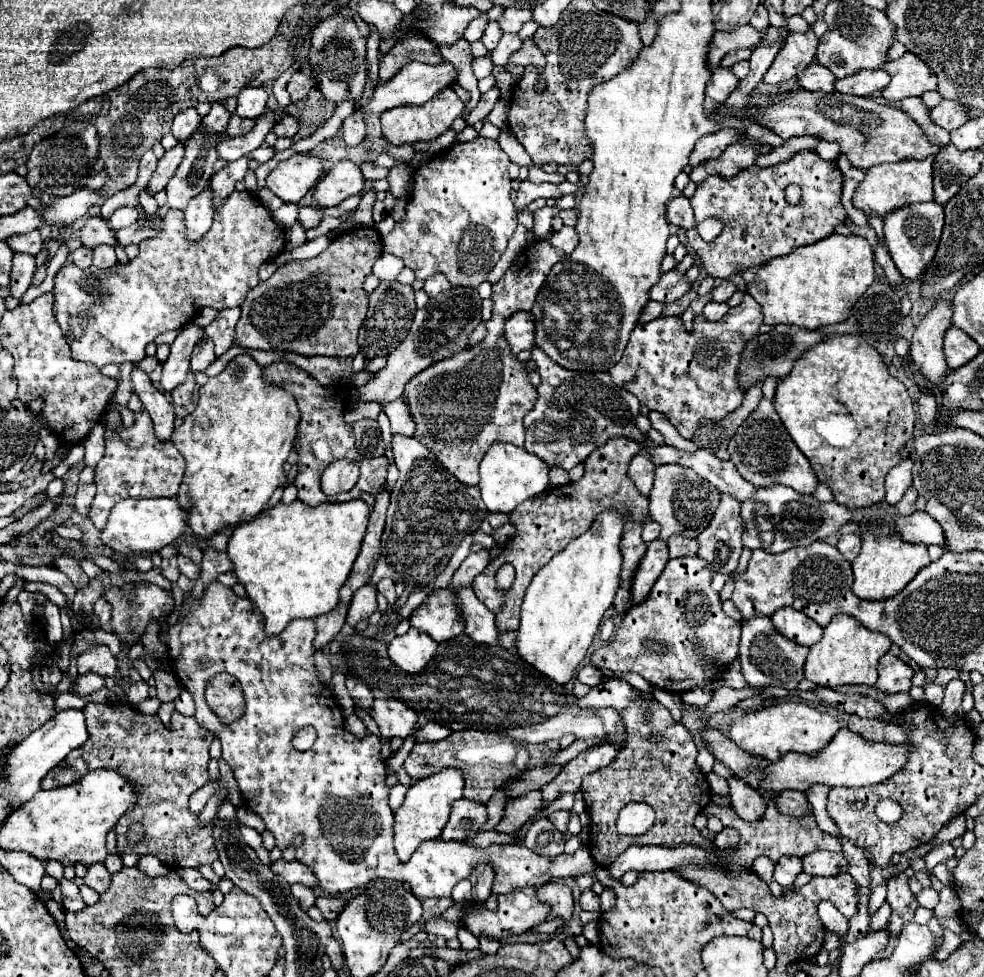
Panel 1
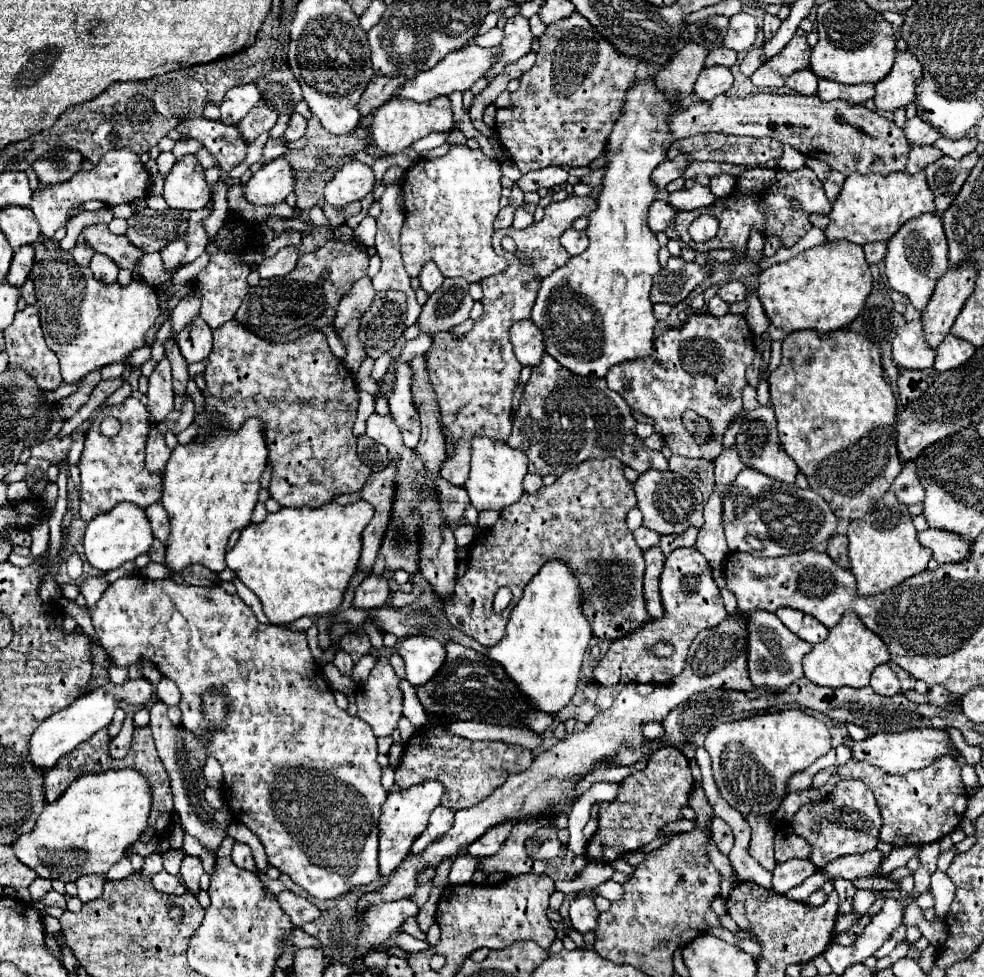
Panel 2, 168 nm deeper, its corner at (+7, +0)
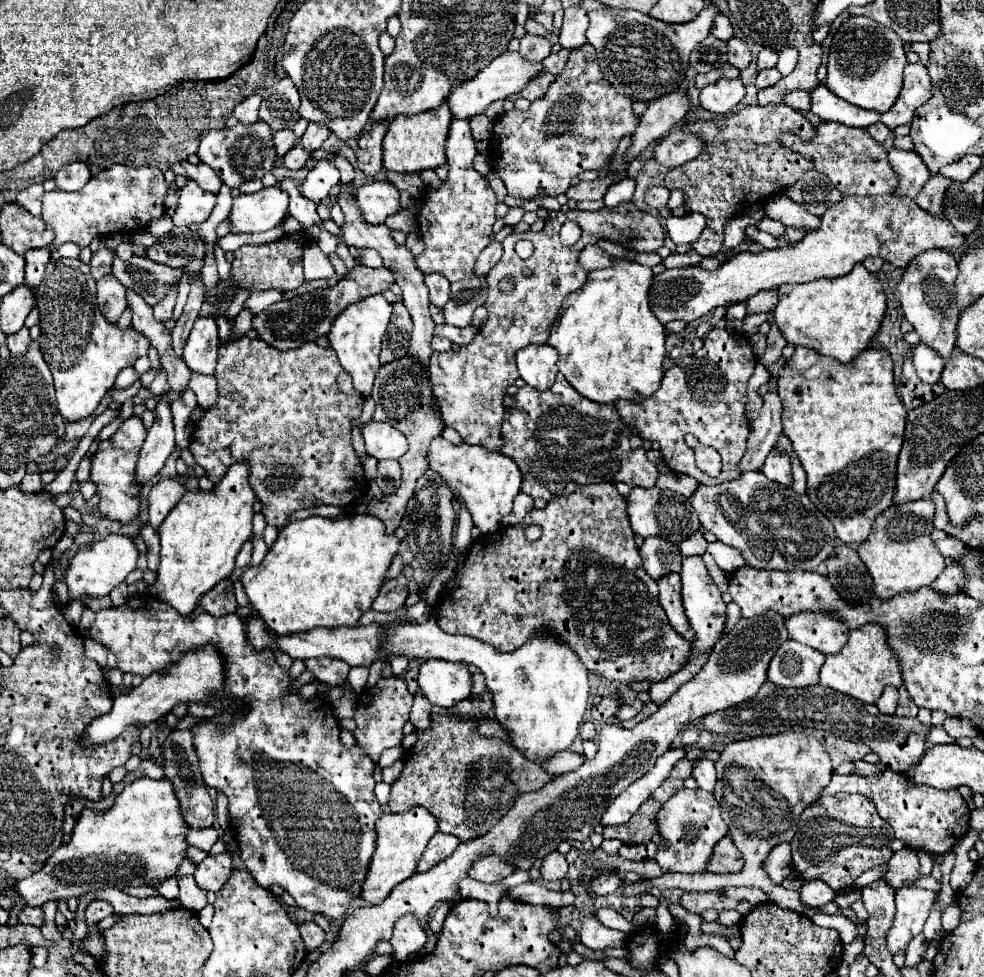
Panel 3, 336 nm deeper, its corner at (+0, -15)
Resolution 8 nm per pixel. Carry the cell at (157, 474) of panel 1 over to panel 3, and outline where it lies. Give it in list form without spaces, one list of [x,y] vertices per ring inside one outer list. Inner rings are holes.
[[[129,417],[121,423],[121,427],[115,431],[115,435],[107,441],[101,441],[95,455],[93,455],[93,467],[91,467],[91,479],[97,485],[97,491],[101,493],[101,501],[99,501],[99,513],[121,521],[121,523],[129,523],[139,515],[139,493],[141,487],[135,483],[135,465],[137,465],[137,457],[145,439],[145,427],[141,423],[139,417]]]

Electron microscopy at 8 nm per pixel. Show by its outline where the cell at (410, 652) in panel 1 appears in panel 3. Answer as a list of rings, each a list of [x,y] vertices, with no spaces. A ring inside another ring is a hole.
[[[429,659],[419,667],[419,687],[429,703],[439,707],[453,707],[471,697],[473,679],[467,663]]]

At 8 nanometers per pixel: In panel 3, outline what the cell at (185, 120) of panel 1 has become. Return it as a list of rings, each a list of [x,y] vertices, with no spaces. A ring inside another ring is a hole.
[[[259,121],[255,125],[237,123],[231,129],[211,129],[201,139],[197,155],[203,163],[207,163],[211,169],[215,169],[217,175],[223,179],[223,183],[231,189],[237,189],[245,181],[261,179],[265,173],[273,171],[275,161],[277,161],[275,145],[271,143],[271,127],[263,121]]]

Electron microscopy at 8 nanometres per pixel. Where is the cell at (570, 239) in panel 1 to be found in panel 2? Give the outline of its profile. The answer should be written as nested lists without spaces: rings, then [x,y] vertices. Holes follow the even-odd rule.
[[[568,228],[562,236],[560,236],[562,246],[568,250],[570,256],[576,256],[580,252],[584,252],[588,248],[588,236],[584,232],[578,232],[574,228]]]

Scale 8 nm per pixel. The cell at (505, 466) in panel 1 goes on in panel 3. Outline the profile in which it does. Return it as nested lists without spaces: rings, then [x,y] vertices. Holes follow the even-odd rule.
[[[437,437],[429,445],[429,467],[441,479],[447,483],[447,487],[457,495],[467,511],[471,513],[471,519],[475,527],[481,529],[481,533],[493,533],[499,529],[499,521],[503,515],[507,515],[513,507],[515,495],[521,491],[521,471],[517,463],[511,457],[505,457],[503,453],[497,451],[487,451],[485,447],[479,445],[451,445],[443,437]]]

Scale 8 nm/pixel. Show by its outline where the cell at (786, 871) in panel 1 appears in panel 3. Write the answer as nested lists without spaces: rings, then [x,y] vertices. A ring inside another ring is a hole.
[[[807,881],[799,889],[799,895],[811,907],[823,907],[835,899],[835,891],[831,891],[831,887],[825,881]]]

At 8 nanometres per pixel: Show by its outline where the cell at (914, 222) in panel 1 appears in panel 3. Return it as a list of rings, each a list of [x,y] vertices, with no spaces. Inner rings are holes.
[[[929,249],[909,263],[897,287],[905,319],[919,333],[921,341],[927,343],[933,351],[937,351],[945,359],[949,359],[955,353],[955,329],[959,321],[959,307],[955,299],[955,277],[957,277],[955,255],[943,249]]]

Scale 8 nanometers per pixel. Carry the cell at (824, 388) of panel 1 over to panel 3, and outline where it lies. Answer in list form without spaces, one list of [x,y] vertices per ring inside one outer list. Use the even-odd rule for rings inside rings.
[[[797,347],[795,353],[791,355],[791,359],[787,359],[787,363],[781,367],[779,371],[779,397],[783,401],[783,433],[789,437],[793,451],[797,453],[805,473],[807,473],[807,497],[815,503],[815,507],[819,507],[819,511],[823,511],[823,515],[827,515],[827,519],[831,519],[837,537],[847,543],[847,545],[857,545],[863,543],[871,531],[871,525],[877,517],[877,513],[885,511],[887,507],[893,505],[893,493],[895,493],[895,469],[897,469],[897,457],[901,451],[901,443],[903,443],[903,433],[905,433],[905,421],[907,421],[907,409],[903,407],[901,399],[897,397],[895,391],[895,383],[893,383],[893,359],[885,349],[865,349],[859,357],[855,357],[851,363],[839,363],[833,357],[825,357],[819,355],[813,349],[807,347]]]

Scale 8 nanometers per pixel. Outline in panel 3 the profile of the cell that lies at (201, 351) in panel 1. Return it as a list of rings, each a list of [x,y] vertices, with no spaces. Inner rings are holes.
[[[199,317],[185,343],[183,361],[195,373],[213,375],[219,347],[221,347],[221,341],[219,341],[215,319]]]

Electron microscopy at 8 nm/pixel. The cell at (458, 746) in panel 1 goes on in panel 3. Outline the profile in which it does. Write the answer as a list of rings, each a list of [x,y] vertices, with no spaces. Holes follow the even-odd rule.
[[[431,707],[431,725],[427,729],[417,729],[417,743],[409,749],[409,753],[403,759],[403,771],[401,777],[391,785],[389,795],[389,809],[391,813],[401,813],[411,807],[425,807],[435,815],[437,829],[441,833],[455,835],[461,843],[485,835],[499,819],[509,811],[509,807],[515,803],[515,799],[523,793],[539,791],[543,785],[547,785],[555,775],[547,773],[541,765],[529,763],[519,751],[515,751],[509,743],[497,739],[497,737],[483,737],[477,733],[479,719],[491,719],[485,717],[455,717],[451,709]]]

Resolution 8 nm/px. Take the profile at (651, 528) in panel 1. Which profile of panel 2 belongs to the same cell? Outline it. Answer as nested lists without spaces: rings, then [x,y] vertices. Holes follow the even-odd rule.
[[[640,526],[638,530],[634,530],[634,540],[636,540],[636,544],[642,550],[648,550],[652,546],[658,546],[658,538],[660,538],[660,534],[656,534],[656,532],[652,532],[652,530],[644,528],[644,526]]]

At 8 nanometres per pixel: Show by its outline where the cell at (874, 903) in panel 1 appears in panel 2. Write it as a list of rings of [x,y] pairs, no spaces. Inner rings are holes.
[[[850,912],[850,914],[838,914],[838,918],[836,918],[836,924],[834,924],[834,934],[832,934],[832,942],[838,942],[838,936],[846,930],[846,928],[850,928],[850,926],[854,926],[858,920],[860,920],[862,916],[858,914],[858,912]]]

